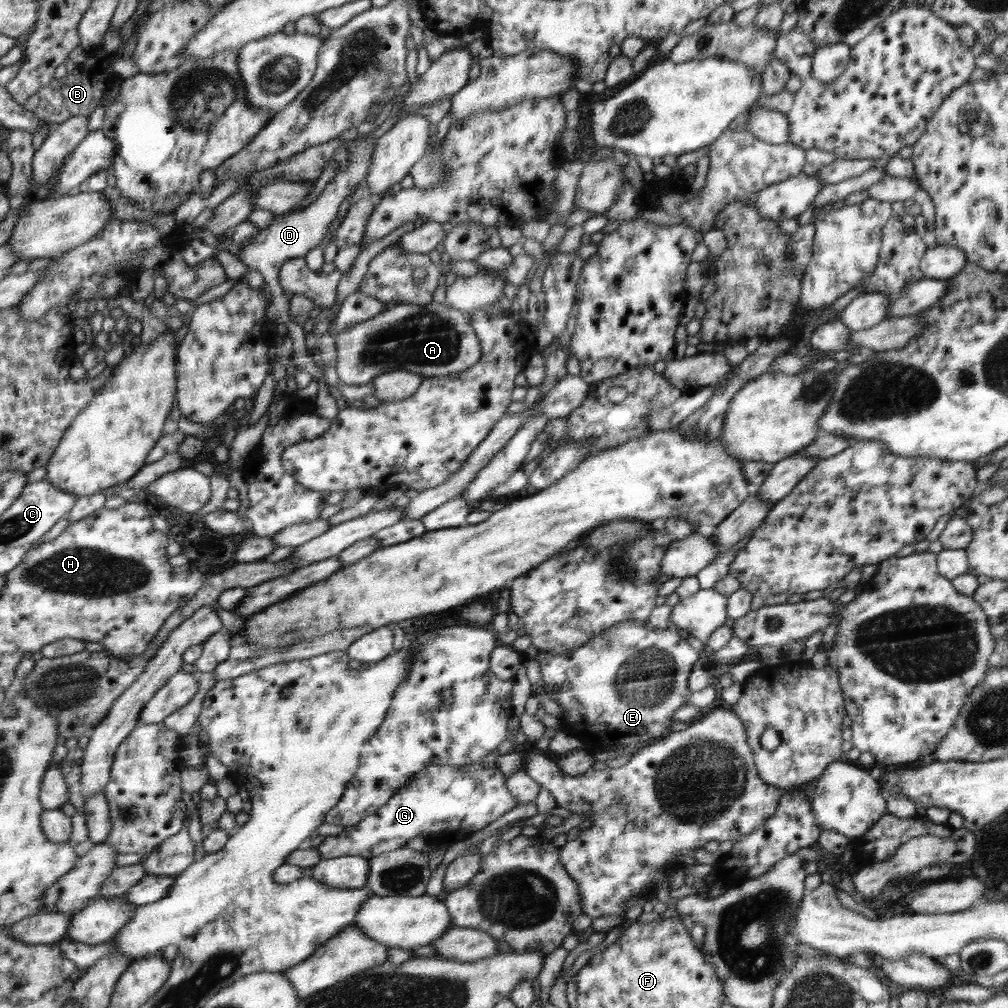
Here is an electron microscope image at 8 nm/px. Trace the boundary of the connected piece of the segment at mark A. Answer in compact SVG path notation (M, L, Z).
M431 301L426 305L388 306L384 312L356 324L335 340L336 373L344 384L366 384L376 376L404 371L422 376L453 377L475 367L482 358L482 345L471 324L470 314L446 304Z

